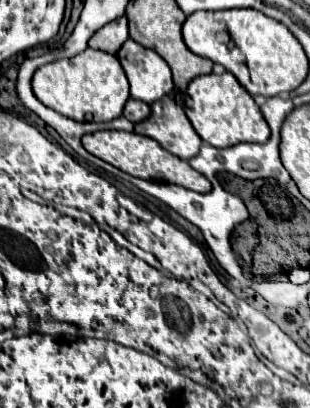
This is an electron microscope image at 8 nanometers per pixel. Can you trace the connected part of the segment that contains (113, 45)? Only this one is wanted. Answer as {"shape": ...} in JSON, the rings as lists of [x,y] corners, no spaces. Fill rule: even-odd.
{"shape":[[[121,16],[113,22],[109,22],[107,26],[103,26],[99,32],[95,32],[95,36],[91,36],[89,46],[95,50],[103,50],[109,54],[115,54],[123,42],[129,38],[129,30],[127,30],[127,18]]]}

